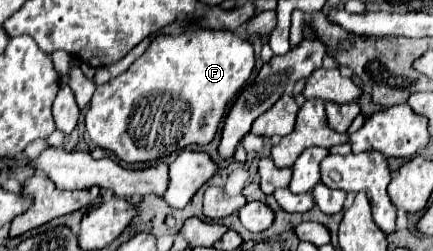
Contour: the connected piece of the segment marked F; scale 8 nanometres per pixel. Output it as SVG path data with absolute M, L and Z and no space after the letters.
M189 29L181 35L161 35L125 73L97 87L85 113L85 127L97 147L111 151L125 163L157 161L189 145L207 145L227 113L227 103L245 87L253 67L253 45L231 31Z

